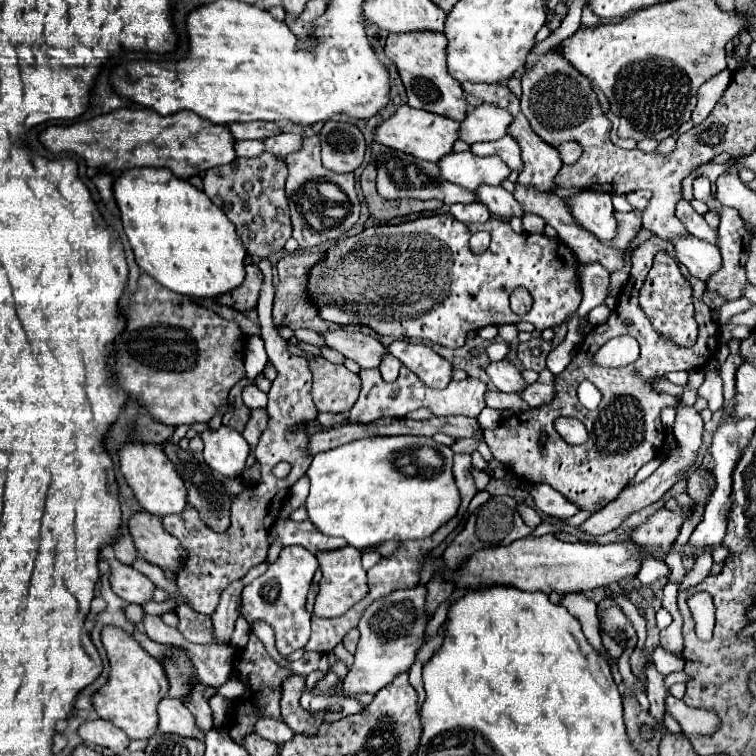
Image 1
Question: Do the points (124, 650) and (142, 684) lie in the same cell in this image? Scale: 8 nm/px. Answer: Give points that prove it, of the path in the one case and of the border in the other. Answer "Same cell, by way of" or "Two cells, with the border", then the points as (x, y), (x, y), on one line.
Same cell, by way of (142, 681)

